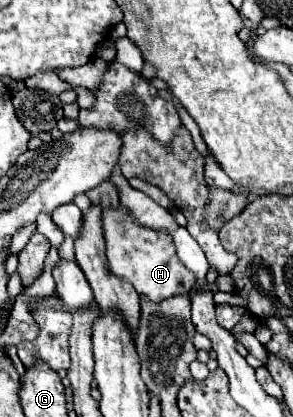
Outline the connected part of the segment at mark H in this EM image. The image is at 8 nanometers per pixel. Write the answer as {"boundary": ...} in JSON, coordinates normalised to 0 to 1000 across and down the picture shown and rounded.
{"boundary":[[[413,494],[399,504],[352,504],[345,532],[365,628],[392,662],[433,671],[481,710],[502,710],[522,724],[652,700],[666,686],[666,662],[604,624],[597,585],[570,556],[529,556],[454,537],[440,508]]]}

